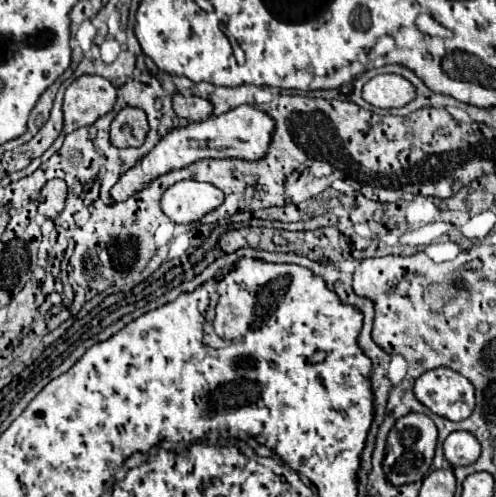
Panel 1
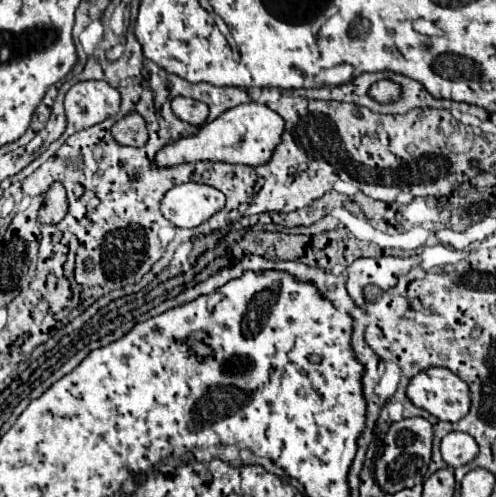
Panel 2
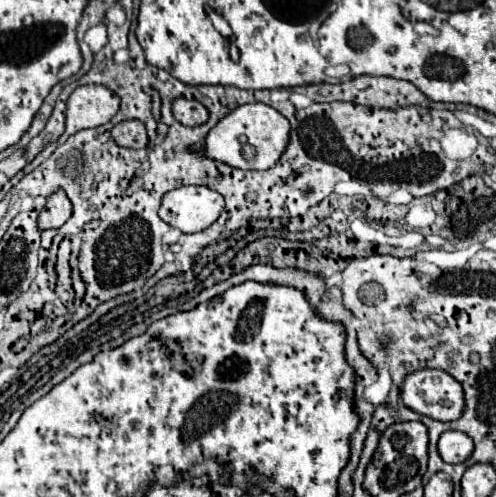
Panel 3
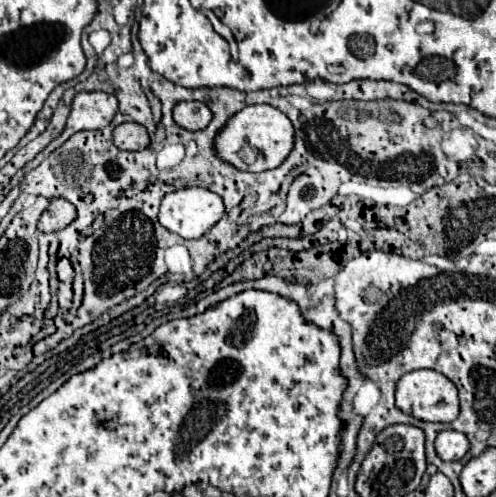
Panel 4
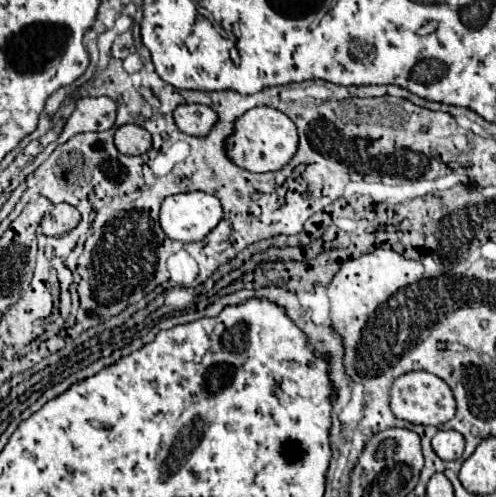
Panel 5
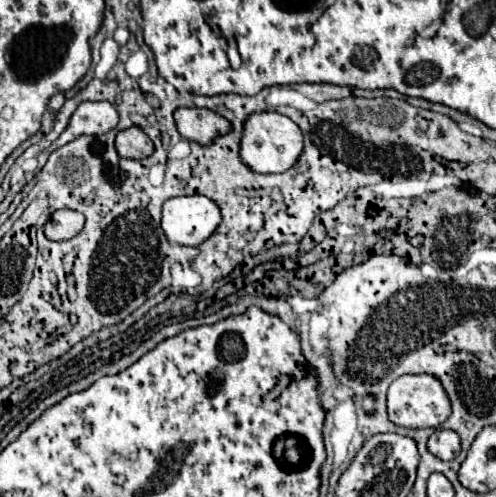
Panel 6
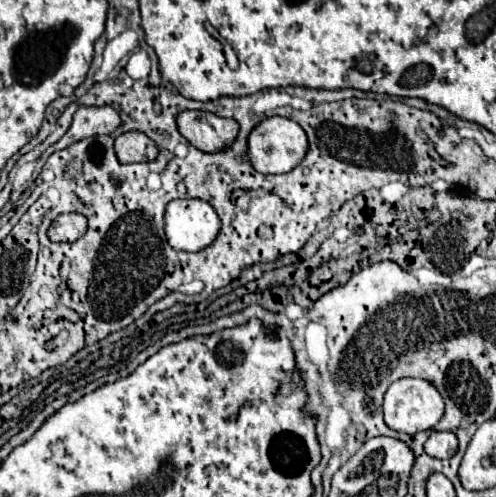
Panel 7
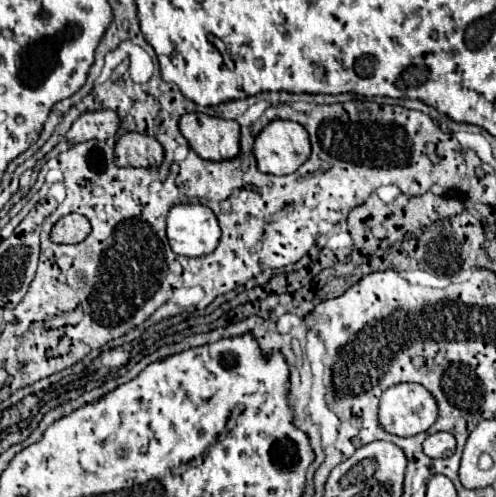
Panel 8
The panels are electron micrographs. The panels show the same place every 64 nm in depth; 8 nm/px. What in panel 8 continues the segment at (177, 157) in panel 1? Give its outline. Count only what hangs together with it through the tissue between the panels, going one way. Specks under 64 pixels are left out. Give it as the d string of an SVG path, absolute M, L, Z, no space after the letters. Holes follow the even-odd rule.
M274 120L254 142L258 170L284 176L296 172L310 158L308 132L290 120Z

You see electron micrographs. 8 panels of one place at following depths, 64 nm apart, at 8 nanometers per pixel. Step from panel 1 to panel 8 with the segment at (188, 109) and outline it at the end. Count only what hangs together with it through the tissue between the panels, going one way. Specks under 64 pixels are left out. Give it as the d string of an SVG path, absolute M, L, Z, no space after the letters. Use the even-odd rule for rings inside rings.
M184 114L180 132L190 148L204 160L232 160L240 152L240 124L206 114Z

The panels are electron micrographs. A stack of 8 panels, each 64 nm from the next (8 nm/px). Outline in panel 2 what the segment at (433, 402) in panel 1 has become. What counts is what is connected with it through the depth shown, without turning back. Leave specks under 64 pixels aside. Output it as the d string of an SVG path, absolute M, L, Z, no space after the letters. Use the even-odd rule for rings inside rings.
M428 368L416 374L406 388L406 396L414 406L446 422L456 422L470 410L468 386L448 368Z

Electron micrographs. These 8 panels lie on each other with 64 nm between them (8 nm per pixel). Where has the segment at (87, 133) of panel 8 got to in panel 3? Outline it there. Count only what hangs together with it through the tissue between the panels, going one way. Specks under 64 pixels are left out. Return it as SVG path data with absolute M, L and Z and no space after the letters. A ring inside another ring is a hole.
M90 84L90 86L76 88L72 92L72 96L68 98L68 112L66 112L66 130L64 130L64 134L56 142L52 142L24 172L30 172L32 168L36 168L48 154L54 152L54 148L58 144L66 142L66 138L76 134L78 130L98 128L98 126L110 122L110 118L118 112L118 106L120 106L118 94L114 94L106 86Z

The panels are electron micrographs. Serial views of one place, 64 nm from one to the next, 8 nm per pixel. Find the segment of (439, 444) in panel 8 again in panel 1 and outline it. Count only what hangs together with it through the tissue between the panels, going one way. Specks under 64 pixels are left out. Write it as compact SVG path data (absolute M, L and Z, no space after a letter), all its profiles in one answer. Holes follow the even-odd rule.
M452 432L444 440L444 456L450 466L468 466L480 456L480 442L470 432Z

